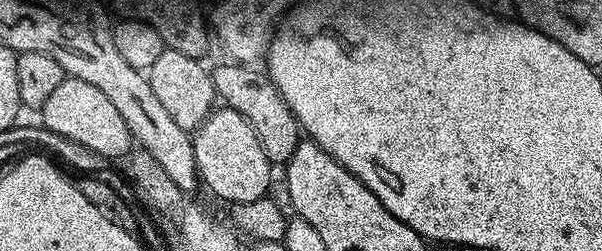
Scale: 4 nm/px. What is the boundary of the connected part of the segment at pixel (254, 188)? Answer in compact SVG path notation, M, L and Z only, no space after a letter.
M216 108L193 132L193 156L197 160L200 183L208 186L226 204L268 197L273 163L265 156L257 132L237 112Z

